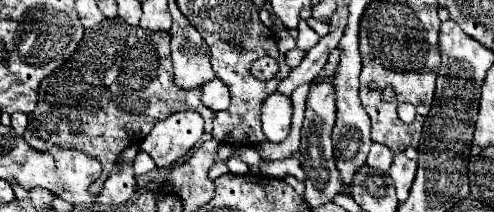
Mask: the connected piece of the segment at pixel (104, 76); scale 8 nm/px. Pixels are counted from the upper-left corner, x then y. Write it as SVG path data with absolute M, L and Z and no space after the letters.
M104 19L98 27L86 29L84 39L78 45L78 51L58 67L58 71L50 73L38 91L36 109L28 117L28 127L24 133L26 143L36 147L36 151L48 151L58 145L62 149L80 149L82 153L98 159L102 163L102 175L90 186L90 193L98 195L108 173L114 167L116 157L130 145L140 145L142 139L150 133L156 121L170 117L176 111L198 111L204 119L206 133L212 131L214 111L204 107L200 101L202 91L190 89L184 91L174 85L172 77L172 61L170 61L170 35L166 31L146 31L142 27L128 27L122 19Z

